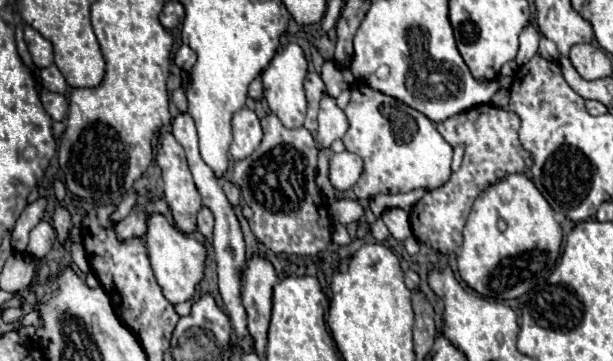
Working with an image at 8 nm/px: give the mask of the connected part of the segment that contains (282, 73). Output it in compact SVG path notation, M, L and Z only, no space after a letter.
M290 42L284 46L268 64L268 68L262 72L262 84L264 84L264 98L268 102L268 108L272 114L280 118L280 122L286 128L300 128L304 124L306 116L306 94L304 94L304 78L308 74L308 62L302 52L302 48L296 42Z

